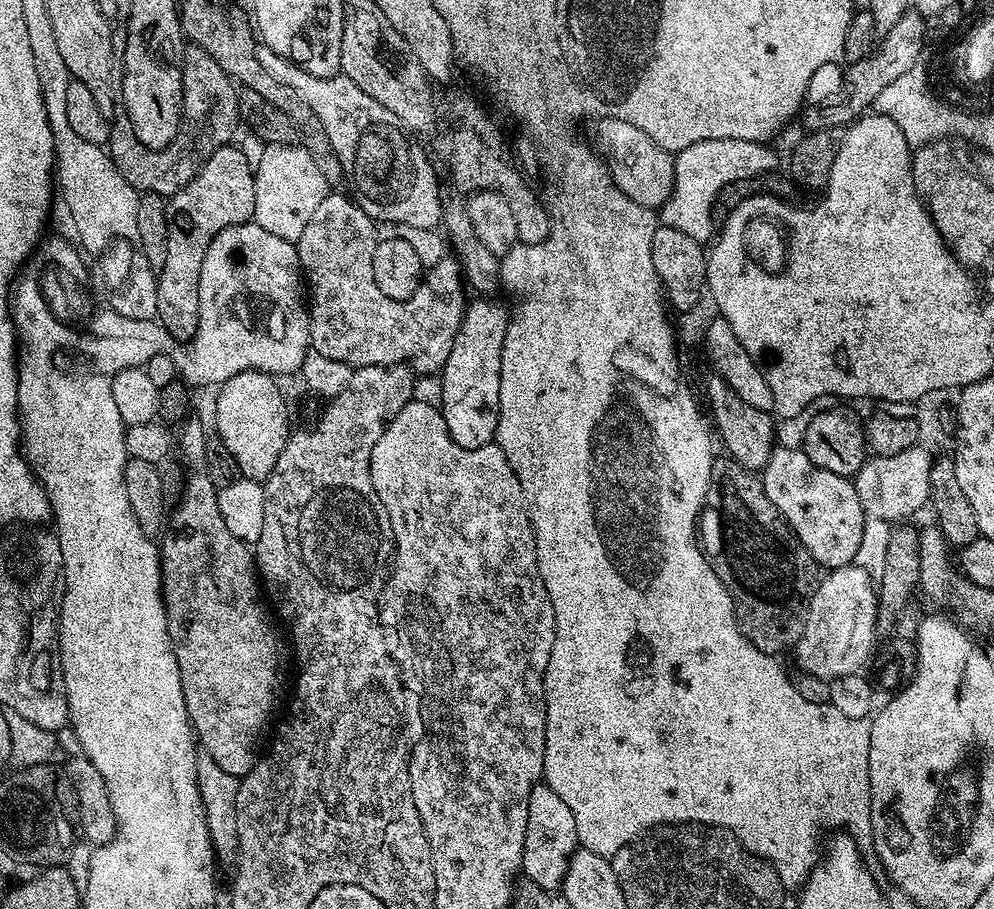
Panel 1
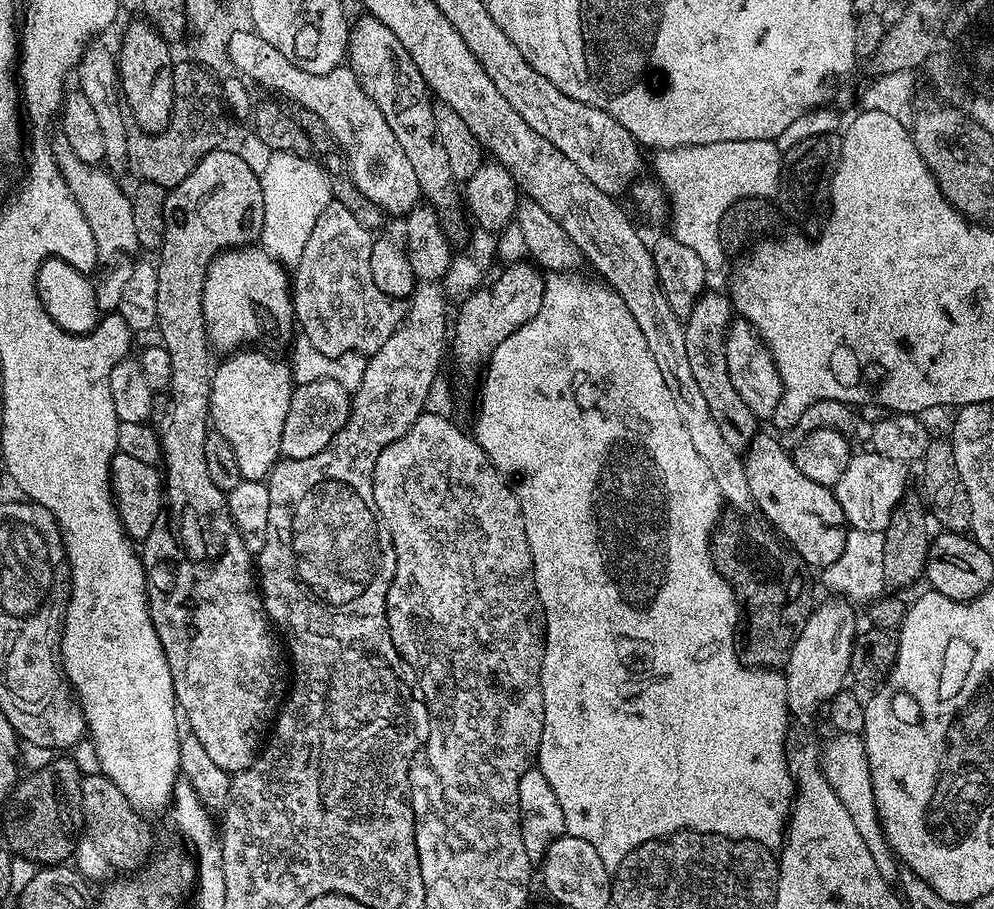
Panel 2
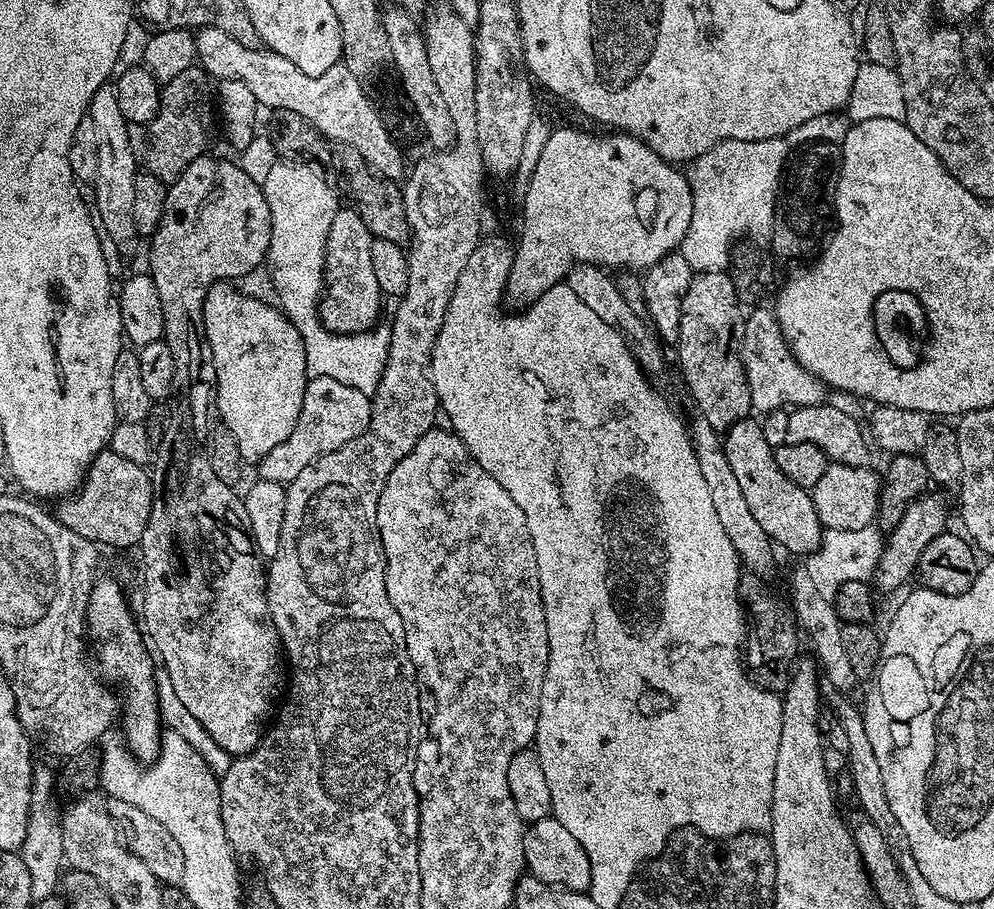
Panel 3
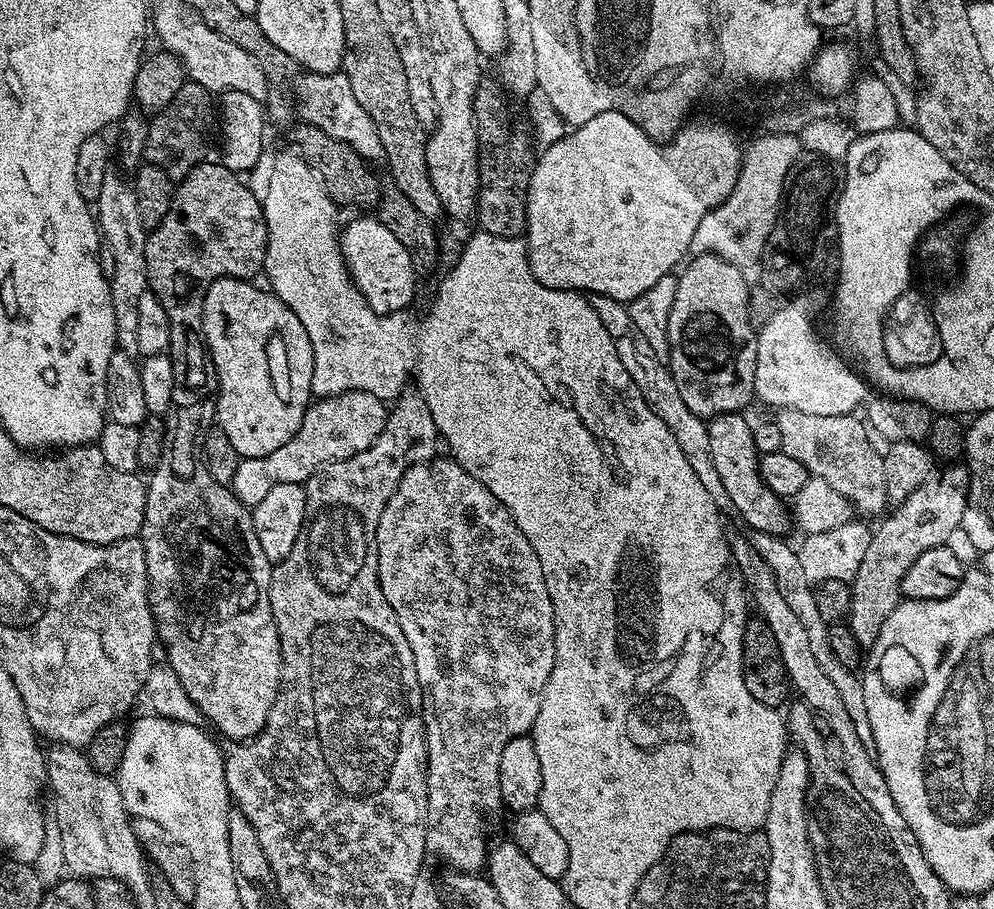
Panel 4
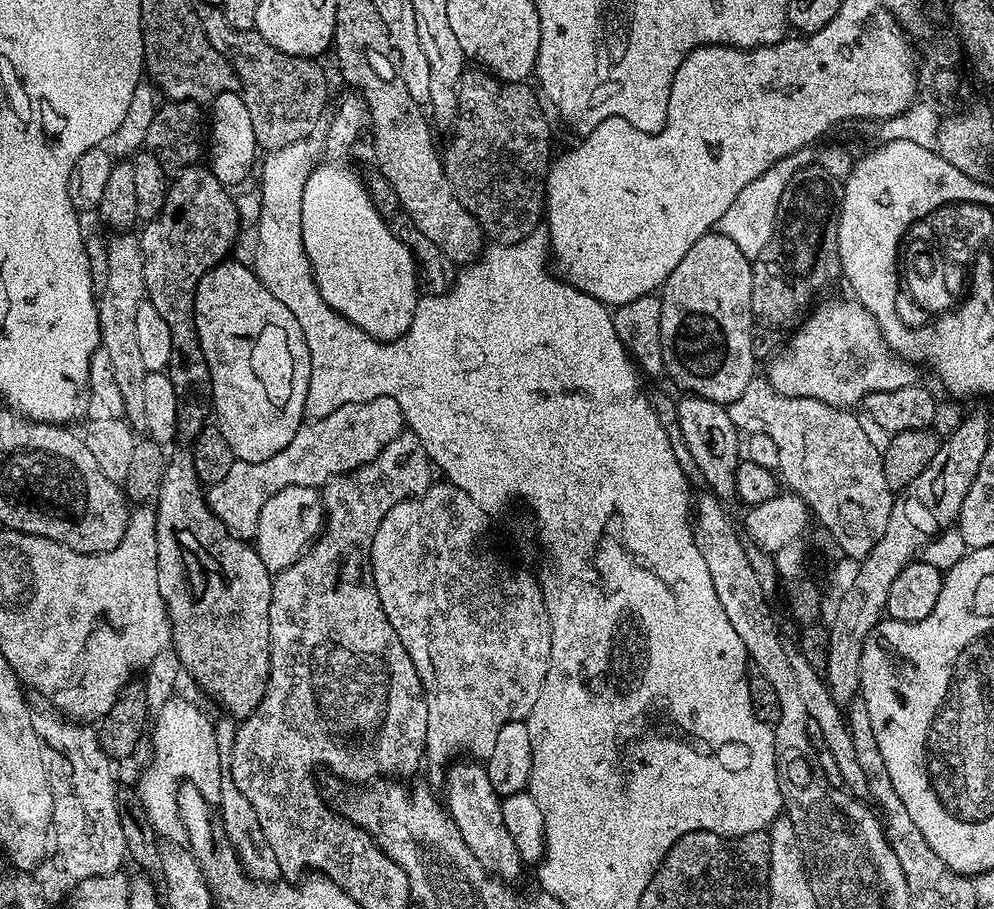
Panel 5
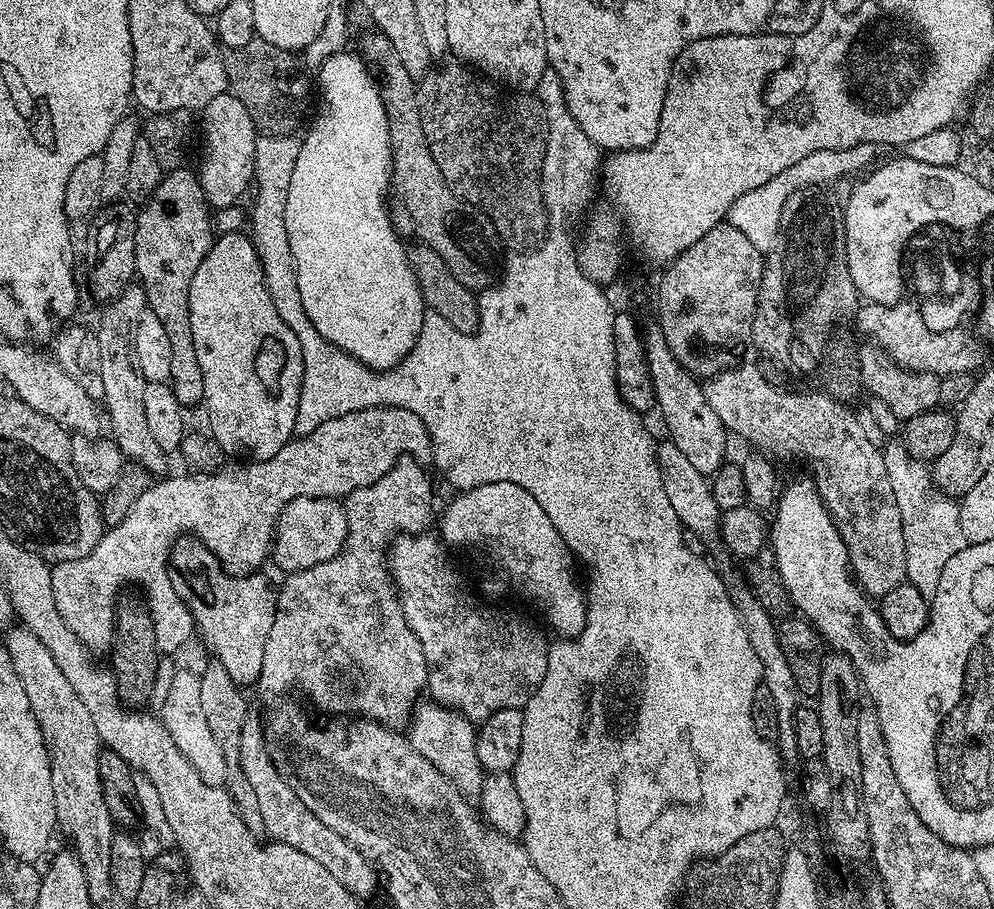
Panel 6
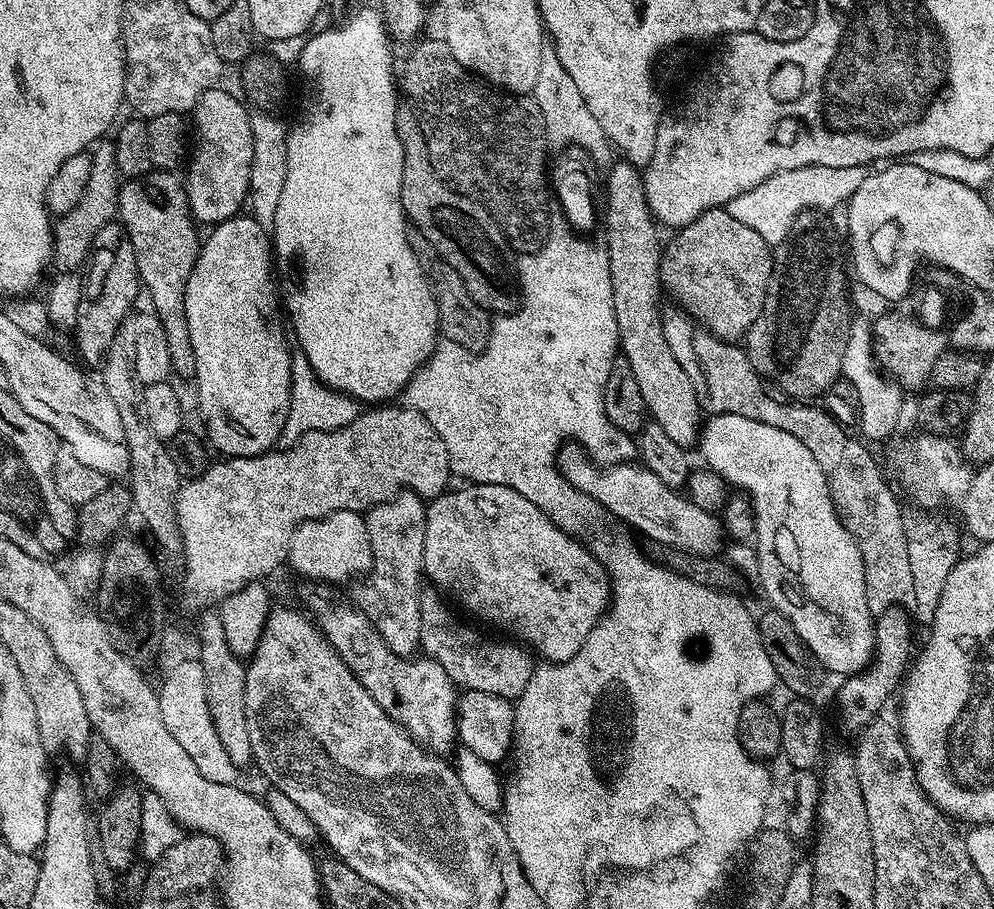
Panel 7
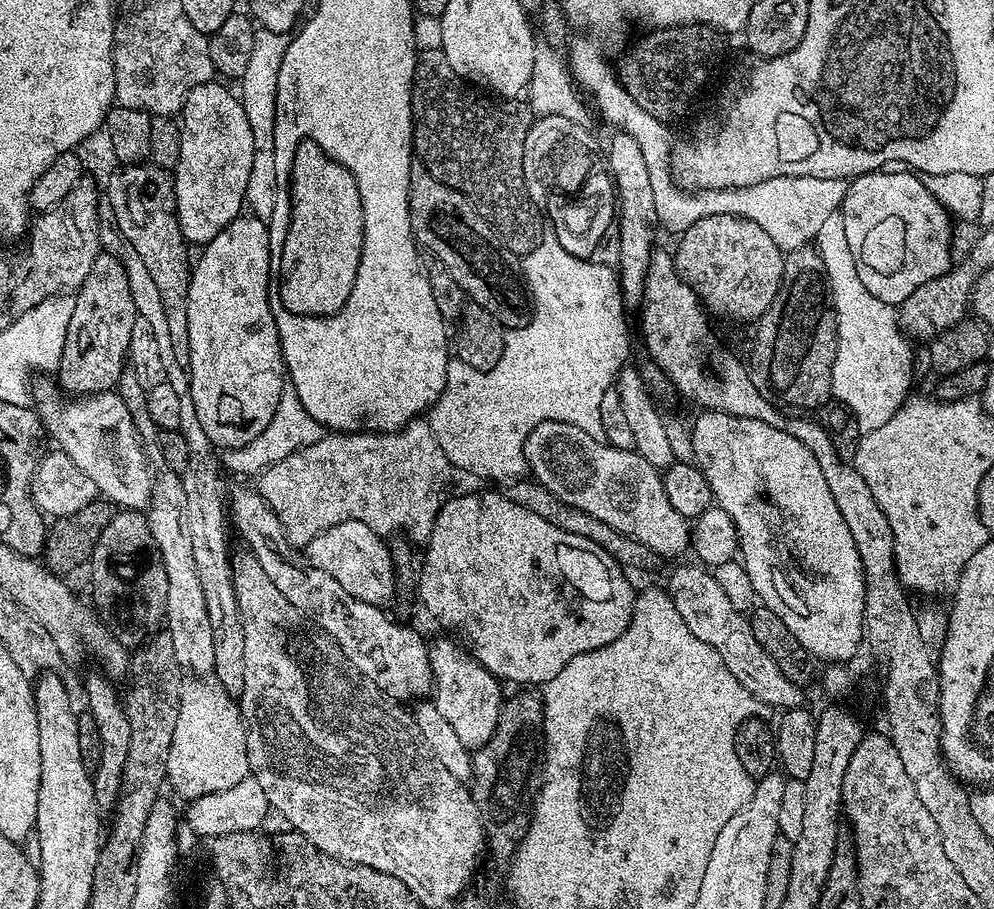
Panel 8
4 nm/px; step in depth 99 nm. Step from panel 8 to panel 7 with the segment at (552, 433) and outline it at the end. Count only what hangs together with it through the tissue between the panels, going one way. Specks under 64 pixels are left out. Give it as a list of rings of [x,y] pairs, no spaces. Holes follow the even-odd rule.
[[[568,442],[558,453],[558,467],[578,491],[597,500],[609,517],[637,528],[642,535],[649,536],[647,539],[651,543],[662,543],[678,551],[713,557],[720,552],[720,547],[725,547],[726,533],[721,517],[694,506],[687,495],[666,486],[666,482],[662,482],[662,478],[644,467],[643,463],[614,464],[602,470],[582,445]]]

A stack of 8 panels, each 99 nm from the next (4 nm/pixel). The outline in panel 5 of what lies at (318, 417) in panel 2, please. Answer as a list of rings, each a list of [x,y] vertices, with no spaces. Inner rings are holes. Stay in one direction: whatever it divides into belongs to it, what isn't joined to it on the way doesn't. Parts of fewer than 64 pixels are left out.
[[[389,396],[343,404],[334,410],[334,414],[326,414],[326,418],[301,424],[298,434],[290,438],[290,446],[286,446],[286,450],[278,450],[274,458],[253,464],[238,459],[234,461],[226,478],[207,489],[208,505],[229,532],[240,538],[255,537],[258,514],[262,506],[278,494],[278,490],[286,490],[286,486],[319,489],[335,476],[352,472],[378,458],[380,451],[390,446],[390,442],[394,442],[394,438],[398,438],[405,428],[402,406]]]

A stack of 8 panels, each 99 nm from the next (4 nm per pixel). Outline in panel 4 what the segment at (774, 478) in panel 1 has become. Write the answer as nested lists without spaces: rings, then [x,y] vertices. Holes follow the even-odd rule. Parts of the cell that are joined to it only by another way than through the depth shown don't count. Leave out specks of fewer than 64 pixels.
[[[731,412],[725,416],[713,416],[707,421],[710,436],[710,458],[714,458],[714,470],[730,494],[734,512],[742,516],[752,532],[765,532],[777,538],[790,528],[790,508],[781,497],[765,486],[760,476],[760,456],[754,446],[752,424],[747,415]]]

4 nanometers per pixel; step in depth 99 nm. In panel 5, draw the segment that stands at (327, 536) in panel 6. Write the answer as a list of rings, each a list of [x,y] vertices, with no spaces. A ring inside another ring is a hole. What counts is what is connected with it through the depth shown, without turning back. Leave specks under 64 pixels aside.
[[[286,486],[286,490],[278,490],[278,494],[274,494],[274,498],[266,502],[266,506],[262,506],[254,537],[256,553],[258,558],[262,558],[266,570],[275,574],[294,566],[294,562],[298,562],[300,555],[312,547],[316,537],[320,535],[324,527],[324,517],[324,498],[317,489],[310,486]]]

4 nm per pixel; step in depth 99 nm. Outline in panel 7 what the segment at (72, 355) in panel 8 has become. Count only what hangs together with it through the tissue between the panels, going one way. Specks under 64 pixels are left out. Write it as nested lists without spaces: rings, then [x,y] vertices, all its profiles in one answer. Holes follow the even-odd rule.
[[[109,222],[102,225],[92,243],[86,261],[88,277],[85,275],[80,289],[80,301],[76,311],[76,348],[83,363],[99,365],[114,342],[114,334],[129,319],[136,295],[141,295],[140,271],[134,254],[134,246],[128,240],[123,224]]]

